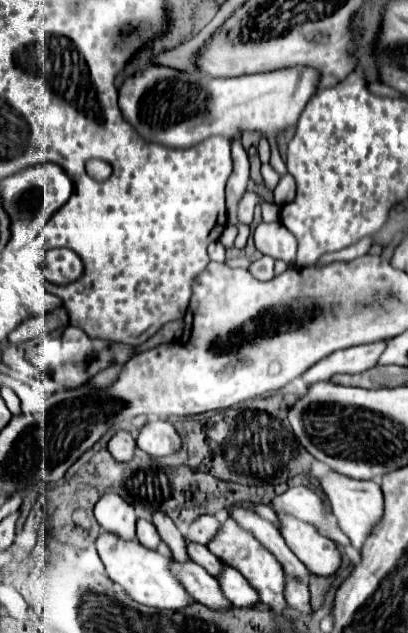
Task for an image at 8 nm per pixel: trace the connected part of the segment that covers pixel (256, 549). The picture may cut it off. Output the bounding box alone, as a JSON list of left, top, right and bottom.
[207,518,287,612]

